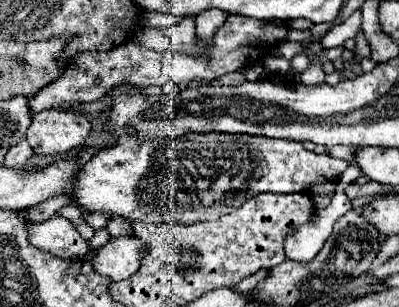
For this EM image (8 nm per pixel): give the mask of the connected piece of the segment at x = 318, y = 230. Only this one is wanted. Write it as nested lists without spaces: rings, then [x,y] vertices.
[[[337,186],[337,192],[331,204],[323,210],[315,210],[311,220],[299,226],[285,240],[285,256],[293,262],[311,262],[317,252],[323,248],[325,240],[331,236],[333,224],[351,210],[351,202],[347,200],[343,186]]]

